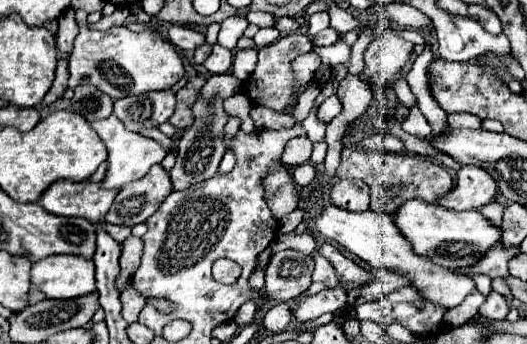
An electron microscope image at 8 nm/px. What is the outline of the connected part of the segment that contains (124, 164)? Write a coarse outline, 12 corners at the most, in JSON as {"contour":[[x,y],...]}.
{"contour":[[114,115],[92,127],[108,147],[102,185],[142,179],[168,151]]}

